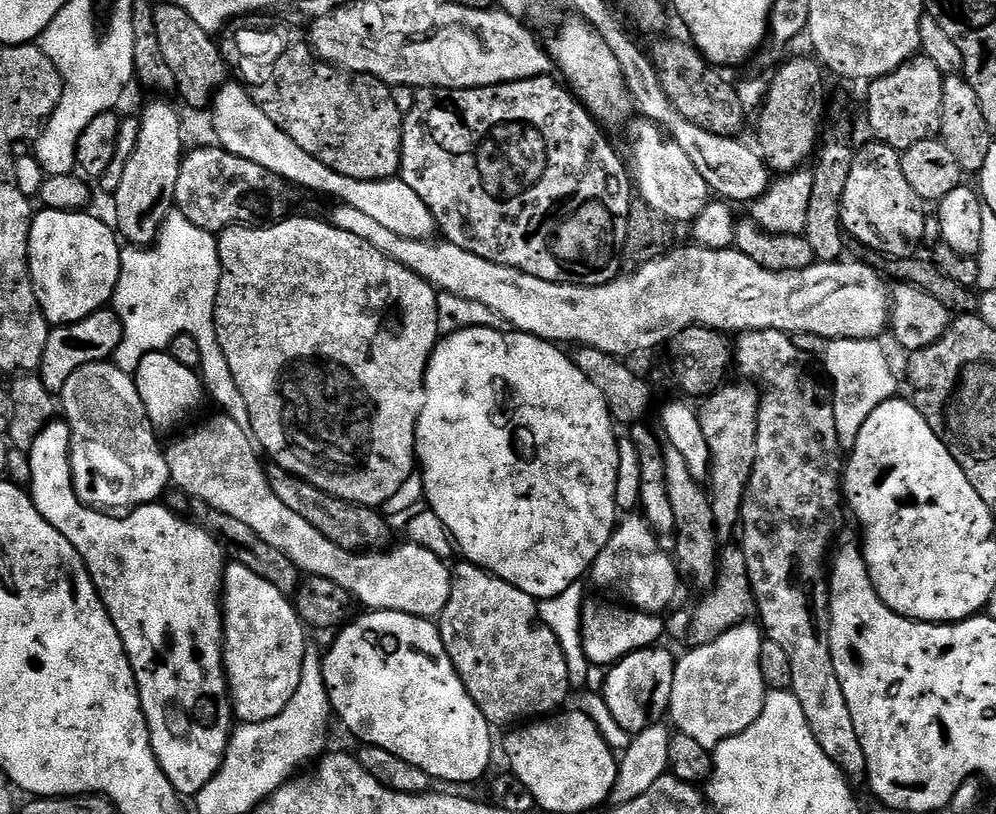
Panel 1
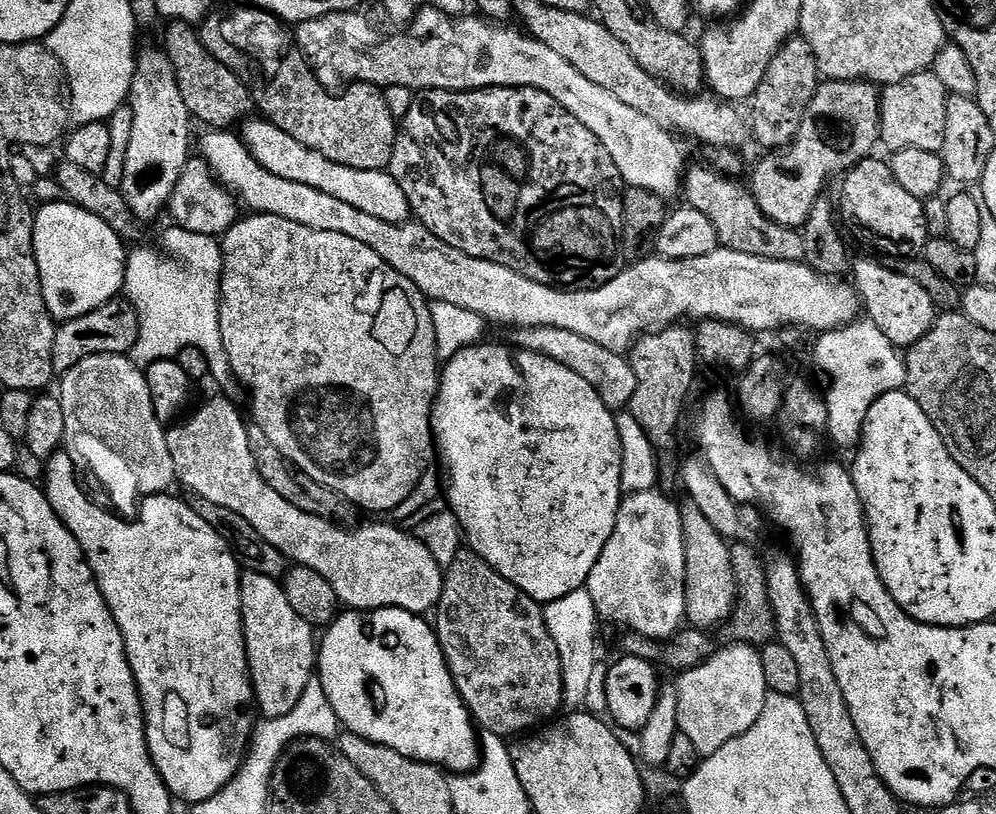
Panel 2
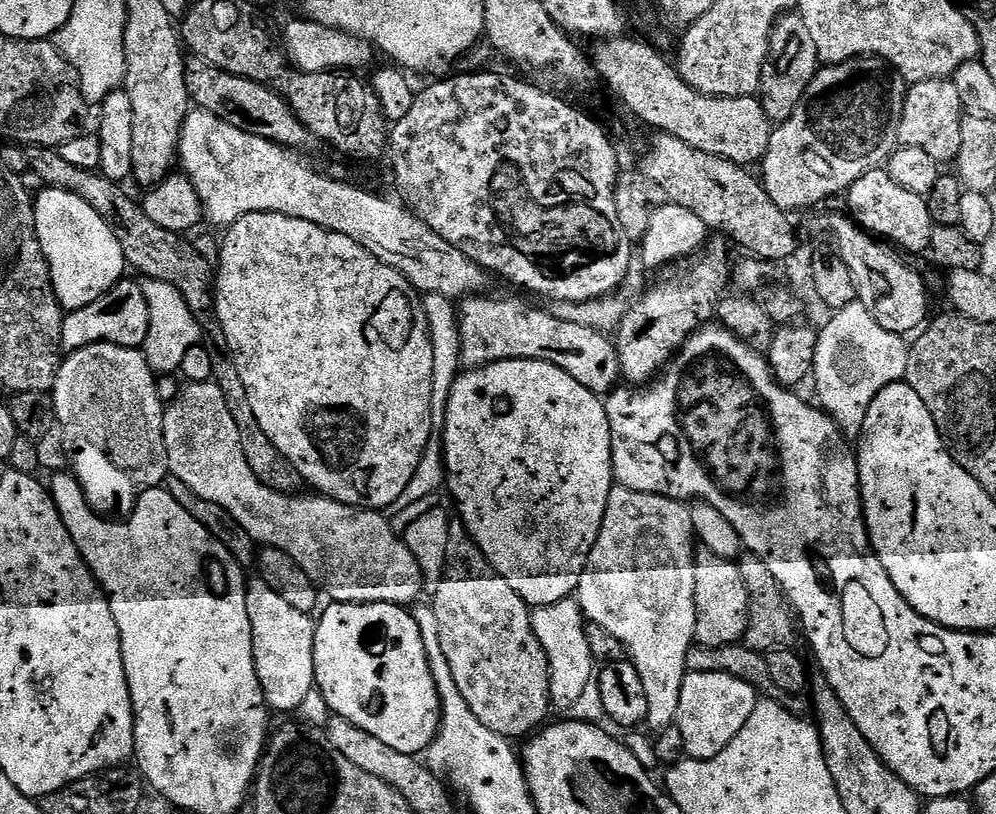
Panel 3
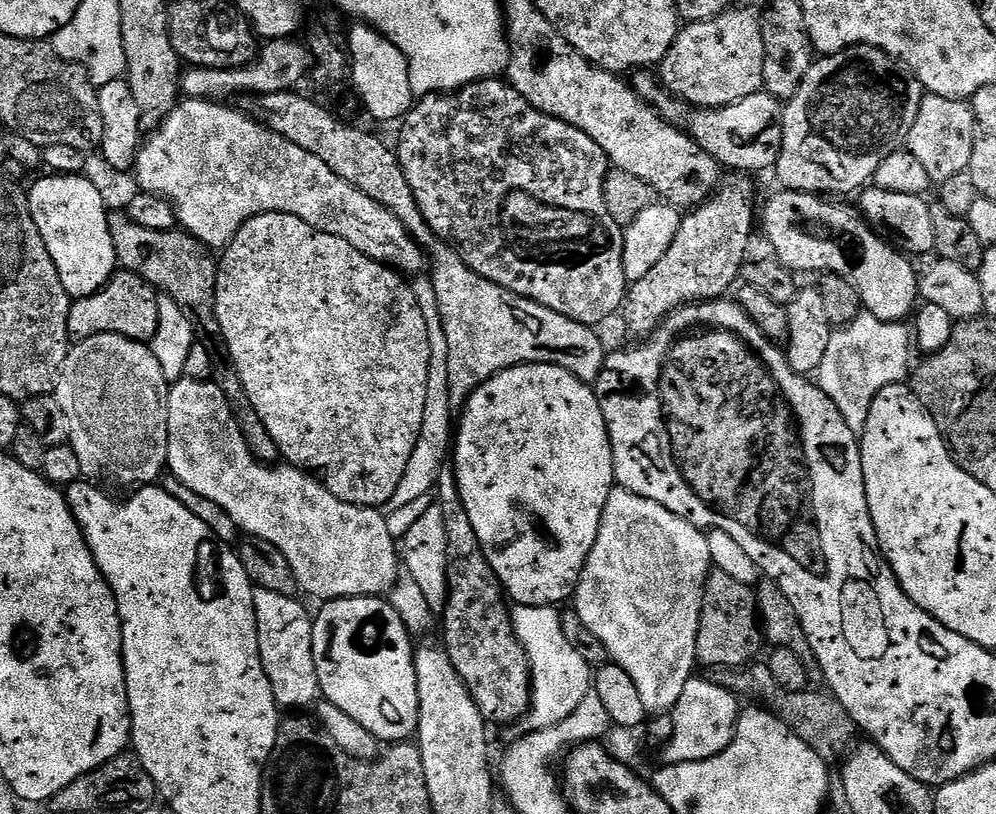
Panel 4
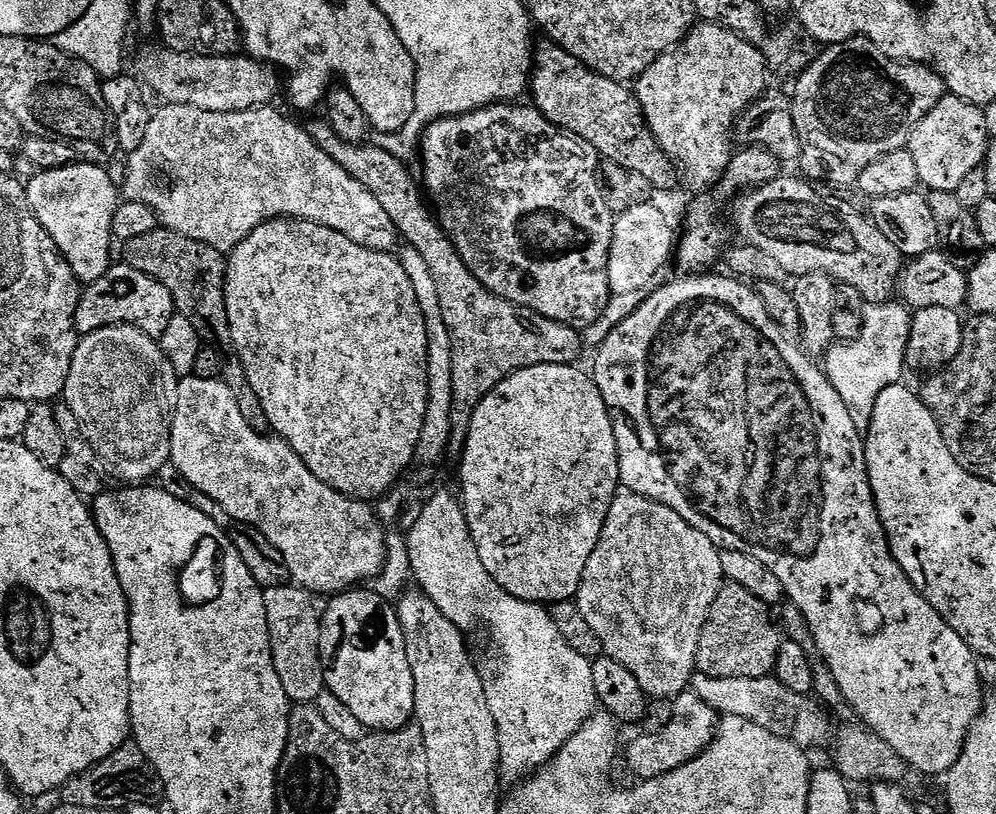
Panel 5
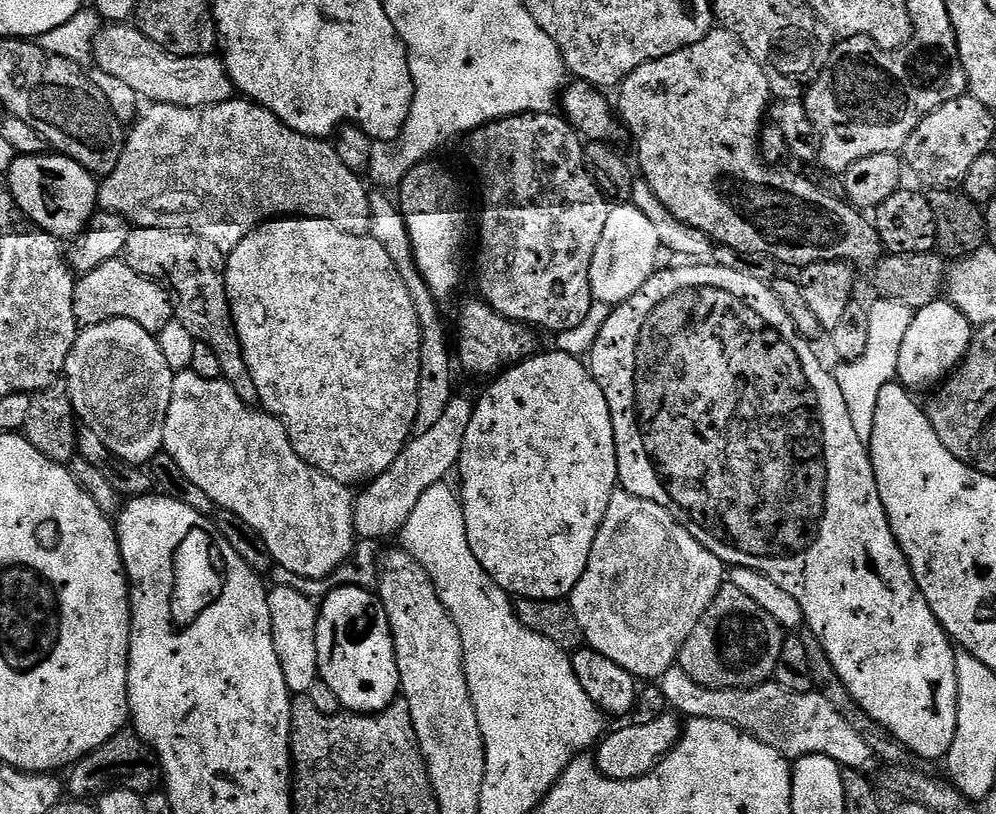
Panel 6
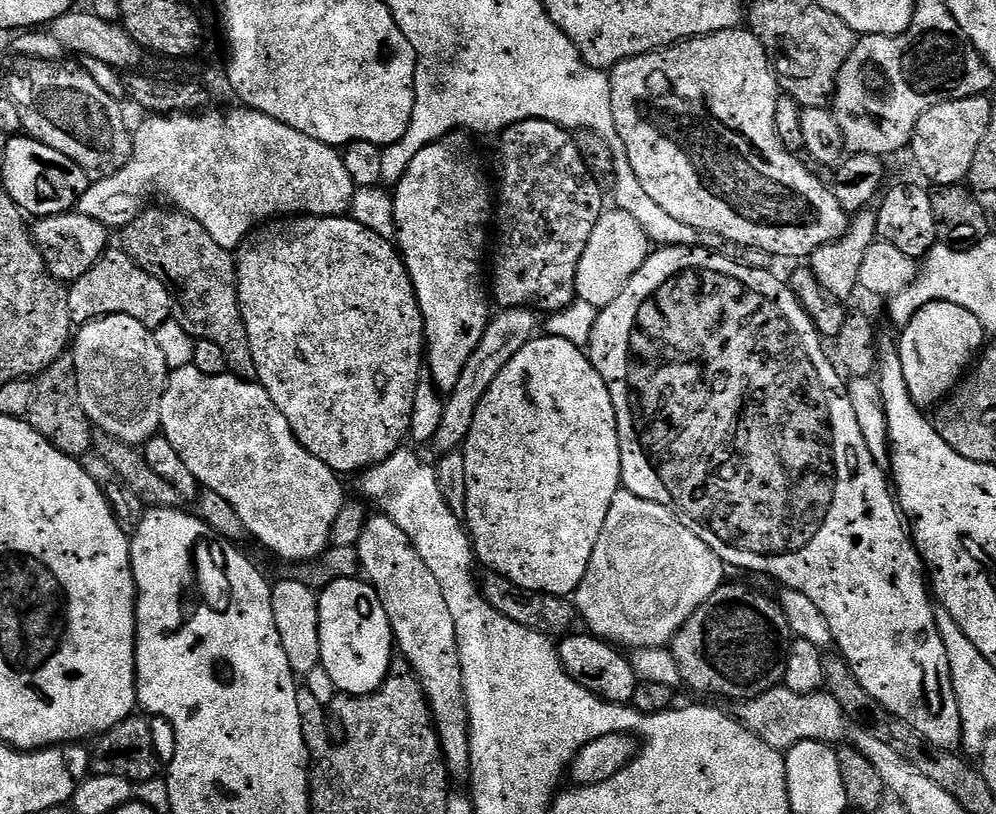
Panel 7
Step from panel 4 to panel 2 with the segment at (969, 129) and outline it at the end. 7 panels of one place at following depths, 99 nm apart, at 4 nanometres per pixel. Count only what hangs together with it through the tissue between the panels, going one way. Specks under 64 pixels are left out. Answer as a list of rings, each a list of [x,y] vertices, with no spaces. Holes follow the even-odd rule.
[[[935,71],[919,72],[908,76],[902,82],[887,85],[883,89],[880,103],[880,144],[888,147],[889,153],[902,150],[930,150],[943,153],[946,138],[946,106],[949,92],[936,77]]]

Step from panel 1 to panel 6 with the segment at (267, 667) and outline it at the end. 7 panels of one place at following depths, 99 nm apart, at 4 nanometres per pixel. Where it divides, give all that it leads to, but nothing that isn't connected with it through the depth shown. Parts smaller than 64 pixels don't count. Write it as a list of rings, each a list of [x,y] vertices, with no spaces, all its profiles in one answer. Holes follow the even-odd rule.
[[[273,587],[268,594],[272,615],[272,637],[278,662],[282,662],[282,674],[293,696],[307,696],[318,682],[318,618],[320,613],[313,599],[298,590]]]

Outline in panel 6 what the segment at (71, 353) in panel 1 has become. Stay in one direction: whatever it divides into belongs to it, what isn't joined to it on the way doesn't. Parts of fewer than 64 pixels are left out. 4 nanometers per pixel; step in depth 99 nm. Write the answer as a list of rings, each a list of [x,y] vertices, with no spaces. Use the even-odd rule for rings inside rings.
[[[117,258],[102,262],[102,266],[98,266],[98,270],[83,273],[76,280],[74,318],[81,329],[93,328],[102,322],[110,322],[111,320],[129,320],[130,322],[138,322],[138,326],[142,326],[142,330],[159,334],[174,318],[174,300],[167,288],[162,287],[155,280],[130,270],[130,266],[123,258]]]

